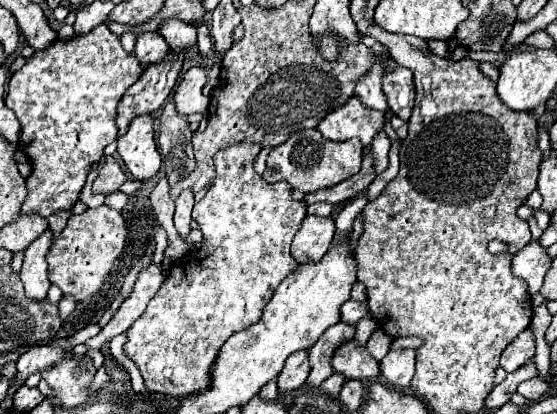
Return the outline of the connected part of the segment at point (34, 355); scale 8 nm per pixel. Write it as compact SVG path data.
M33 346L17 360L17 380L25 382L31 374L43 372L43 368L51 368L63 354L73 356L73 350L53 348L53 346Z

